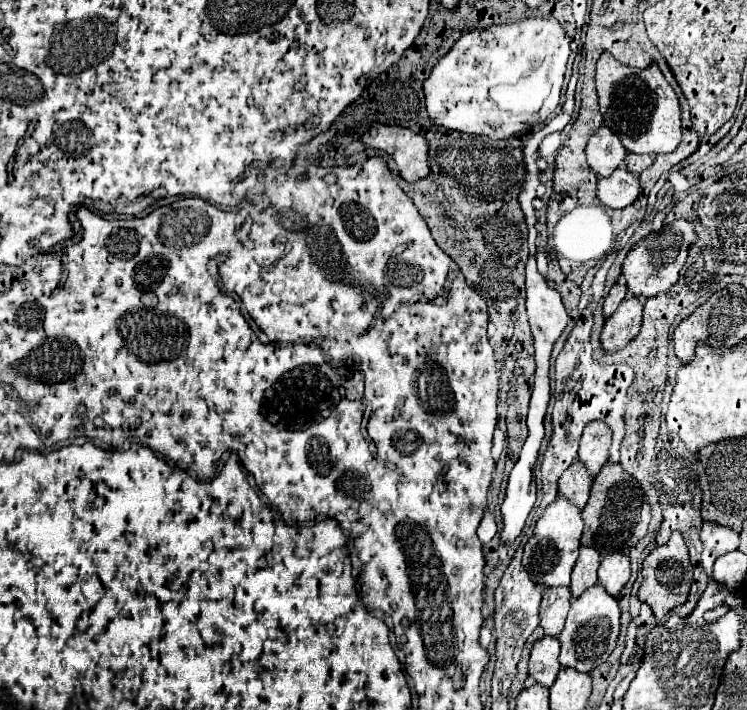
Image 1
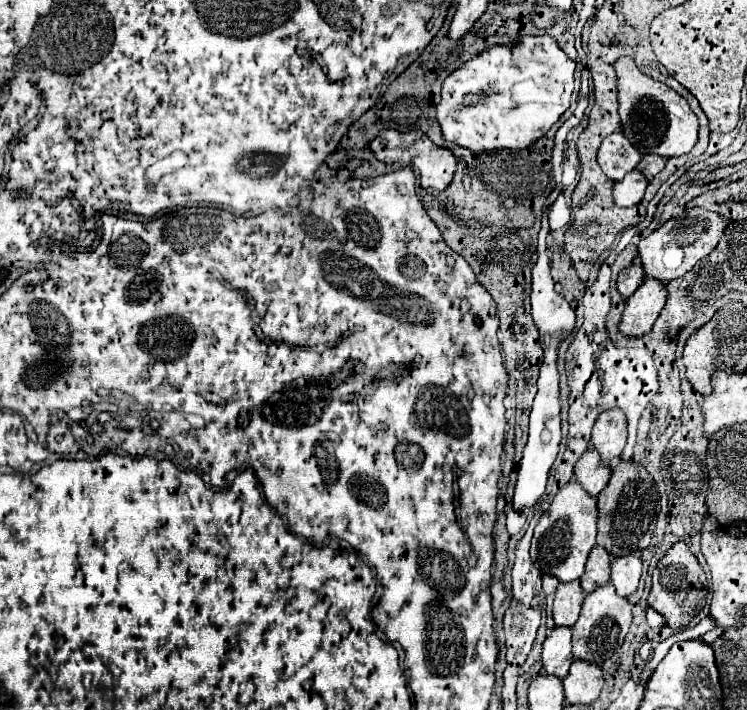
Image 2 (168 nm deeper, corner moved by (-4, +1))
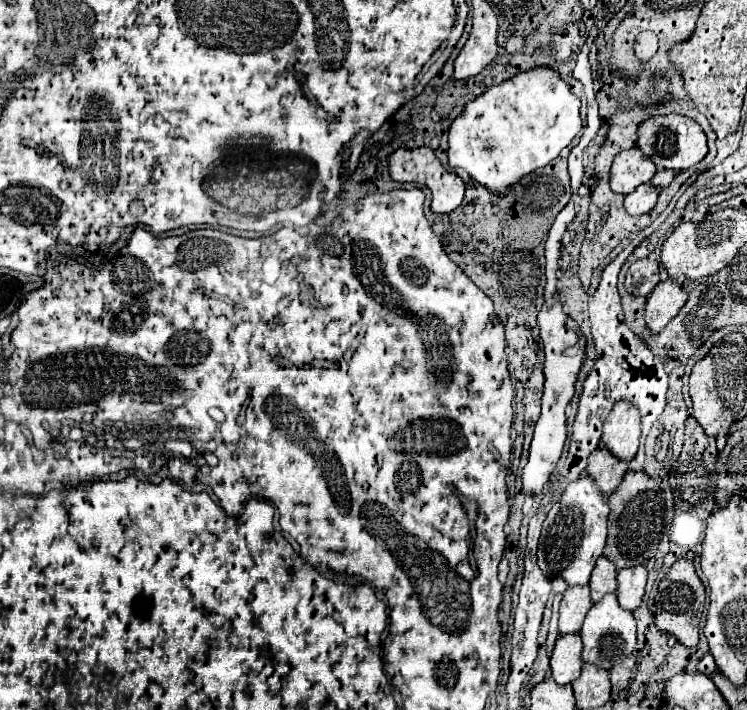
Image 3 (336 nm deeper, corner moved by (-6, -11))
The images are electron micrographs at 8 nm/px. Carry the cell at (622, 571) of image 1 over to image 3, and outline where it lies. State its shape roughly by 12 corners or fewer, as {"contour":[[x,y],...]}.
{"contour":[[646,568],[618,570],[618,602],[624,610],[640,606]]}

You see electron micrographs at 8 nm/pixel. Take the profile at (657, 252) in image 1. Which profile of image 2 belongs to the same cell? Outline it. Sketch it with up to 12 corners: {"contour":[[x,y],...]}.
{"contour":[[686,210],[638,244],[646,276],[686,274],[730,220]]}

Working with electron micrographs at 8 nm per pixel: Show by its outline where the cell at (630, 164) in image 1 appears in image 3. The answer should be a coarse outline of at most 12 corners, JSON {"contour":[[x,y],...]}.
{"contour":[[658,170],[650,180],[652,186],[664,188],[674,180],[672,170]]}

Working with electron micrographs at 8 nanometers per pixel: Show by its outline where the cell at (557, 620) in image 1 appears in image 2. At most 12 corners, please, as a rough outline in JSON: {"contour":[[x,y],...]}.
{"contour":[[560,582],[552,606],[556,626],[574,626],[584,590]]}

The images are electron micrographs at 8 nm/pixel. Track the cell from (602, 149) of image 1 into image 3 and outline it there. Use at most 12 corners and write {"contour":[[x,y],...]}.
{"contour":[[638,148],[622,150],[610,188],[630,194],[650,182],[656,166]]}

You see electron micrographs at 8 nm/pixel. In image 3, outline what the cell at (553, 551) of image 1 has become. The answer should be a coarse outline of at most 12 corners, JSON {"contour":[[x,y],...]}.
{"contour":[[588,476],[548,512],[538,566],[584,586],[606,544],[608,504]]}

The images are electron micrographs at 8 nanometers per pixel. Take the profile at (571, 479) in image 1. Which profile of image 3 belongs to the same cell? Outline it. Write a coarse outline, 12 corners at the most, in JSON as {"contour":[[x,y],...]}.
{"contour":[[606,448],[588,456],[586,472],[604,496],[622,482],[628,462]]}

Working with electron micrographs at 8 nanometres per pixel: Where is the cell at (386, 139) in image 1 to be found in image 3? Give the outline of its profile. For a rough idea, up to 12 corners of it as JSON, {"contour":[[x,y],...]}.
{"contour":[[398,148],[388,156],[396,182],[430,188],[432,210],[452,212],[464,182],[432,148]]}

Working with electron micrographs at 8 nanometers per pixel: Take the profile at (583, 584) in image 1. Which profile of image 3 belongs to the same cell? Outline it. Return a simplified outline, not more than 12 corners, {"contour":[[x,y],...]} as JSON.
{"contour":[[600,556],[590,578],[592,602],[616,592],[616,566]]}

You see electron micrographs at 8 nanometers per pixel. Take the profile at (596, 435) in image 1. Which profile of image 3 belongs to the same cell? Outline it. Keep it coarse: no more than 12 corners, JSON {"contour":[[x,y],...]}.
{"contour":[[616,402],[604,420],[600,444],[618,460],[636,456],[640,414]]}

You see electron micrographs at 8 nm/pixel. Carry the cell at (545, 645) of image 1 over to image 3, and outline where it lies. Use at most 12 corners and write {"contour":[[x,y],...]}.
{"contour":[[564,634],[550,656],[552,676],[570,684],[582,670],[582,638]]}

